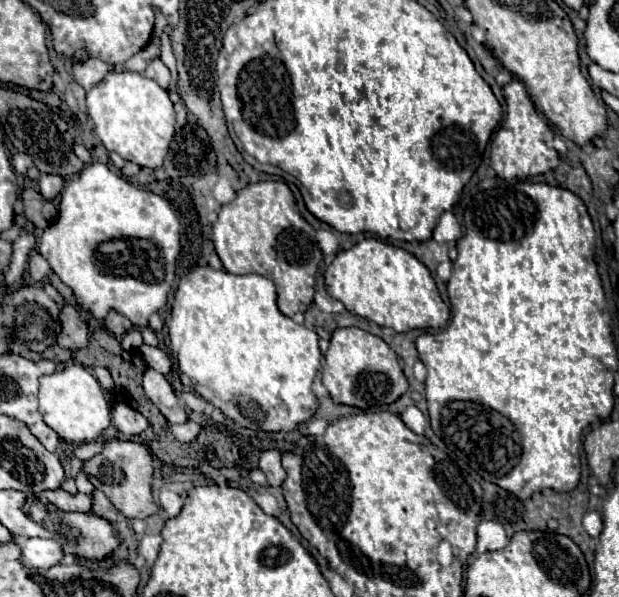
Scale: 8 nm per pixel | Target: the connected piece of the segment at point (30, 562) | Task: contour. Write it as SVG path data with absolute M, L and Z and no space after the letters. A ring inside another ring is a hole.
M30 538L22 548L20 560L28 568L50 568L64 558L60 546L48 538Z

